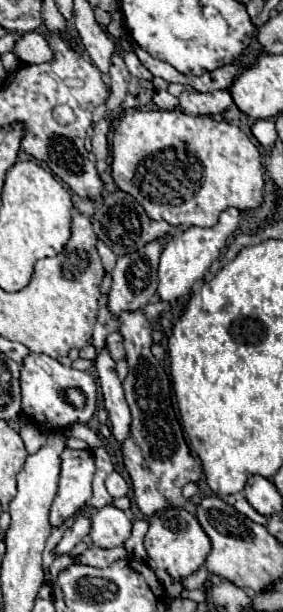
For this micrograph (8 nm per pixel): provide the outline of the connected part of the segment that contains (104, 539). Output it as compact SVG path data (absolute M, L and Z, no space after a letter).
M106 505L92 515L90 539L96 547L118 547L124 545L132 531L132 521L126 513L114 505Z

